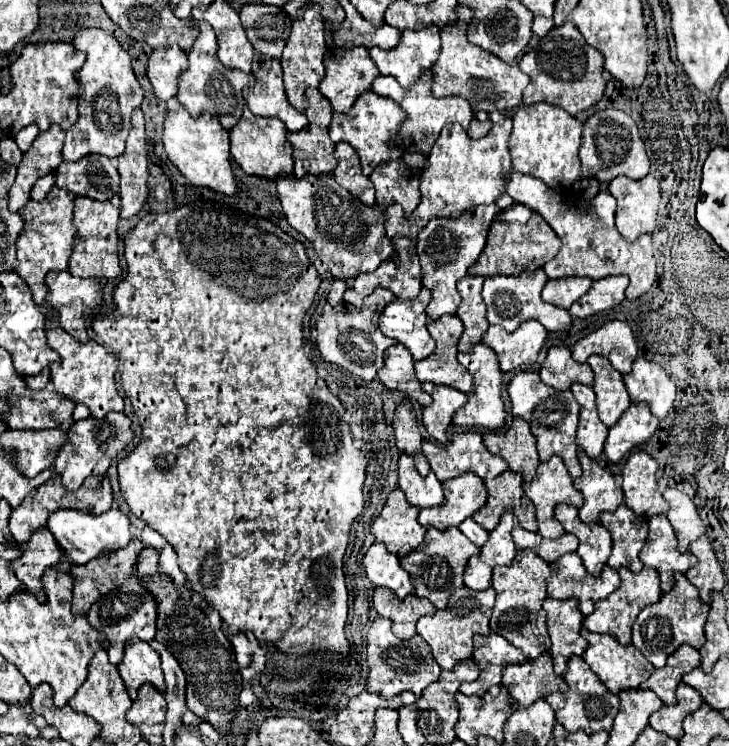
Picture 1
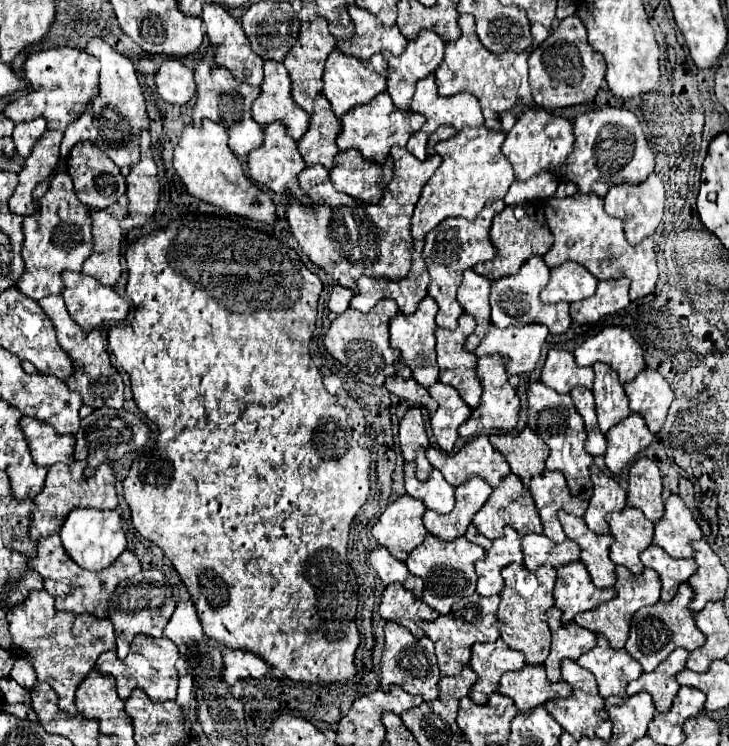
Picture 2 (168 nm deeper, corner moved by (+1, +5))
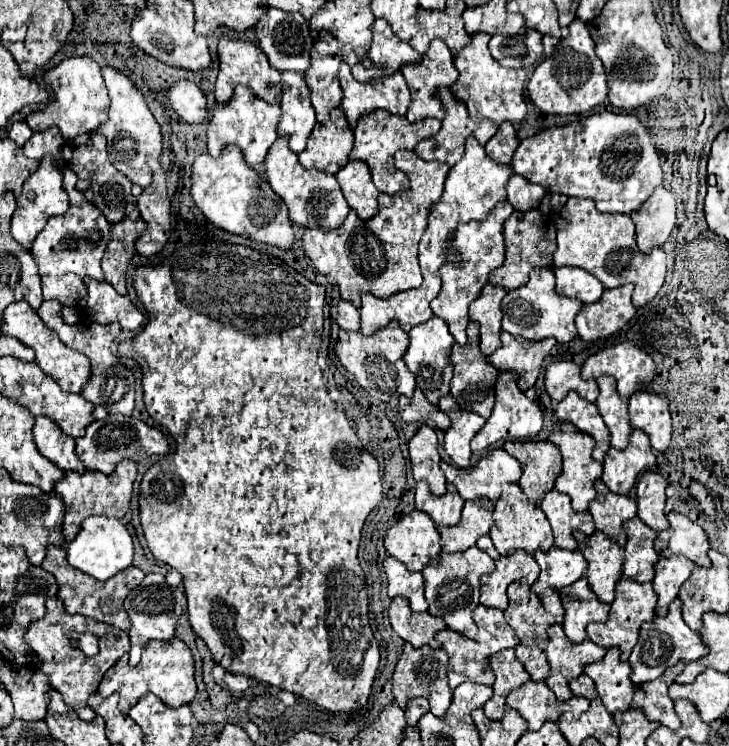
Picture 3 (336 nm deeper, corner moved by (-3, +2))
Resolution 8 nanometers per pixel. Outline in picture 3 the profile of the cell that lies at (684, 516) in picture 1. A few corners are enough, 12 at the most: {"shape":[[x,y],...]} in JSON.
{"shape":[[676,512],[656,534],[662,558],[684,556],[710,568],[710,544],[696,522]]}

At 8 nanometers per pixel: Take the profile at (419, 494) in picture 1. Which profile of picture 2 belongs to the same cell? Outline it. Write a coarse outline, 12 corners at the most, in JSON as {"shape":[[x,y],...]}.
{"shape":[[404,465],[406,493],[438,513],[454,507],[454,487],[432,469],[418,481]]}

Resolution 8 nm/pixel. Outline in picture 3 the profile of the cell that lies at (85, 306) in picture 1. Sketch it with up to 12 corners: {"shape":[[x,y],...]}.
{"shape":[[84,280],[98,324],[136,330],[144,316],[108,282]]}

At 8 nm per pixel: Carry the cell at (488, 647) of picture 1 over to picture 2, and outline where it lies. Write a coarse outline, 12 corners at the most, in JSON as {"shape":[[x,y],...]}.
{"shape":[[502,639],[474,643],[474,703],[486,703],[502,673],[518,671],[524,653]]}

